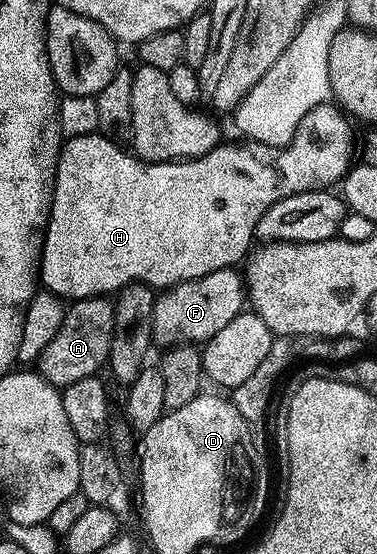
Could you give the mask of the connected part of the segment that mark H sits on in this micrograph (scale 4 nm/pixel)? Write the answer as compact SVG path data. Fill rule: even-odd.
M326 104L314 108L300 122L294 138L289 145L282 149L275 149L263 143L250 140L238 140L214 146L208 154L190 160L176 160L173 162L144 162L135 157L134 153L122 150L118 141L104 138L102 134L86 134L76 138L67 138L59 152L59 163L55 169L55 191L51 197L51 214L47 218L47 228L43 231L43 249L39 256L37 267L38 277L41 279L45 290L60 300L78 300L82 298L97 298L111 296L128 286L130 282L141 282L152 288L170 288L197 280L209 272L217 272L228 268L235 268L248 257L255 238L255 225L257 220L275 202L300 194L306 190L317 190L330 187L330 182L338 183L353 166L351 160L351 134L343 120L344 113L333 104Z

